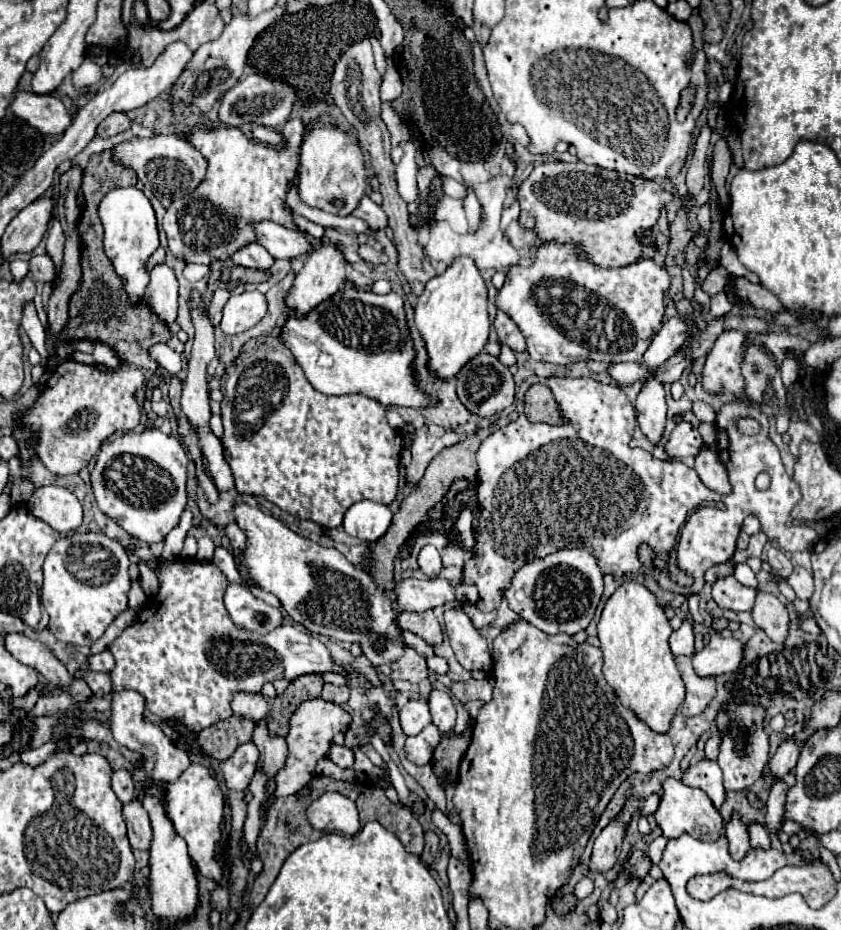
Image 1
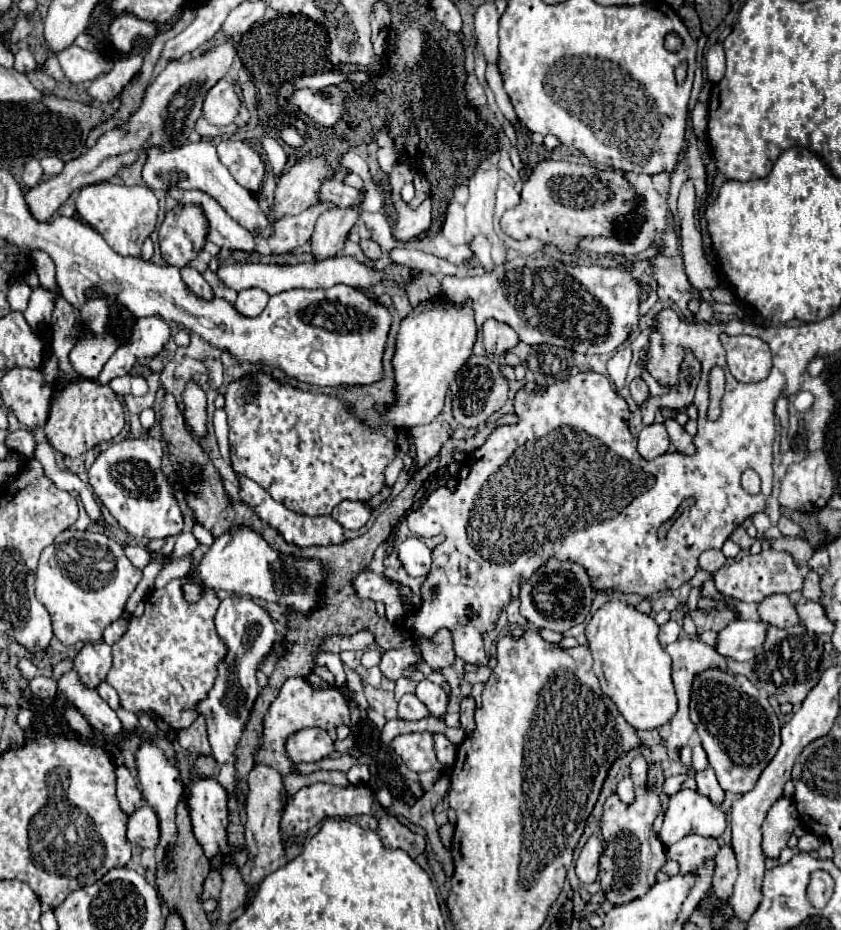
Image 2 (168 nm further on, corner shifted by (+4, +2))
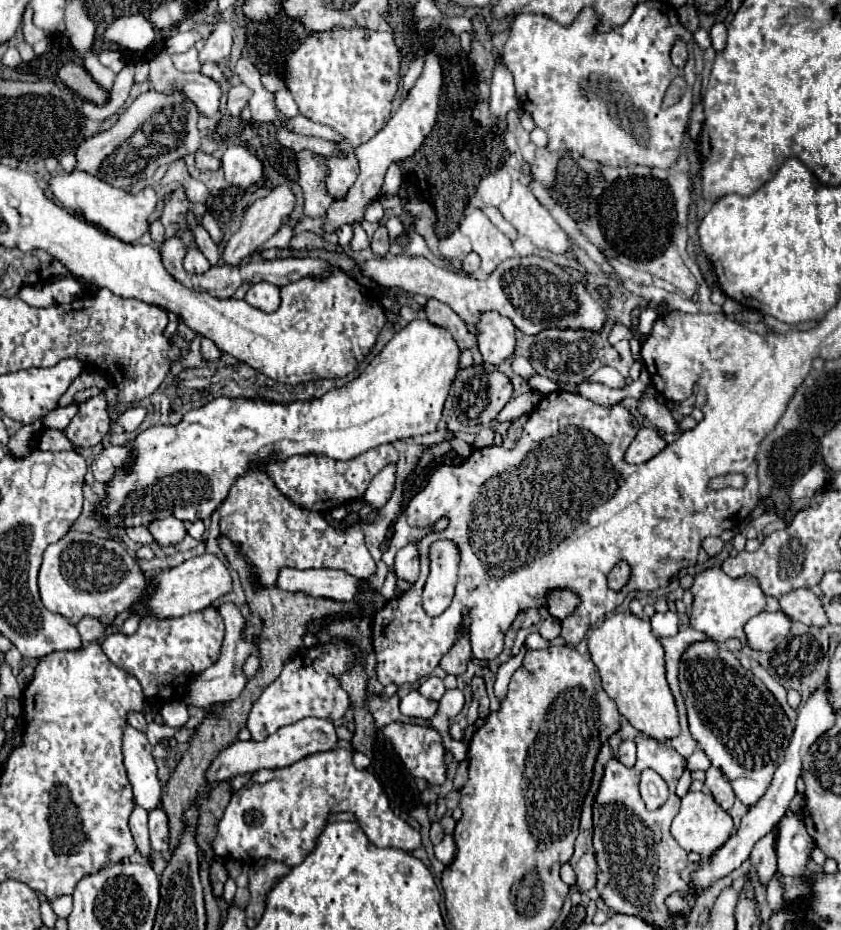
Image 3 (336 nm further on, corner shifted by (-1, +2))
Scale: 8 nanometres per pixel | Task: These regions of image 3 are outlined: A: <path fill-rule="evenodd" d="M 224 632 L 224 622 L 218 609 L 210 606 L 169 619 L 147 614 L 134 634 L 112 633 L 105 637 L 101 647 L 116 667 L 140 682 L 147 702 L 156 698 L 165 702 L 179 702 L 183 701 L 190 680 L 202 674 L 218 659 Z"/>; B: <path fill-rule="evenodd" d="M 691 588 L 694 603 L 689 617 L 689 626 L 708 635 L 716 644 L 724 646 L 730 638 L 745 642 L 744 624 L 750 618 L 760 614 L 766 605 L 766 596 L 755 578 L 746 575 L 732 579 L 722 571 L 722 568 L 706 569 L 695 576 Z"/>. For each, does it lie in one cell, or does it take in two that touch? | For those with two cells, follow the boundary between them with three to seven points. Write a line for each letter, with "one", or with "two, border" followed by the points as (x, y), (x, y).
A: one
B: one

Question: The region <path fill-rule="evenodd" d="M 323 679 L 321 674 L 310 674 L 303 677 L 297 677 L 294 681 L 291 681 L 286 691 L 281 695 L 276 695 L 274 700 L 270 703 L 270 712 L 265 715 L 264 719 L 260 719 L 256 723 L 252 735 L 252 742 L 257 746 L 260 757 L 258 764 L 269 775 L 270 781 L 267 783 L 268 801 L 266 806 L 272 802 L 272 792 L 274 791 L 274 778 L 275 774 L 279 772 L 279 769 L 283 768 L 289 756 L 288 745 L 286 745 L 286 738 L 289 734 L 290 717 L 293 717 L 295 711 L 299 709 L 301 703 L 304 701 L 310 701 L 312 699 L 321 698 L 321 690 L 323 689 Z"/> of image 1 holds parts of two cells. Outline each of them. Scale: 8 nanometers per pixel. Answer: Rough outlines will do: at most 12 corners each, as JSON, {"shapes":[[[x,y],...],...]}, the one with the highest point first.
{"shapes":[[[321,674],[291,681],[270,703],[270,732],[287,738],[290,717],[321,698]],[[270,714],[256,723],[252,742],[258,764],[269,775],[268,801],[274,778],[289,756],[286,738],[269,729]]]}

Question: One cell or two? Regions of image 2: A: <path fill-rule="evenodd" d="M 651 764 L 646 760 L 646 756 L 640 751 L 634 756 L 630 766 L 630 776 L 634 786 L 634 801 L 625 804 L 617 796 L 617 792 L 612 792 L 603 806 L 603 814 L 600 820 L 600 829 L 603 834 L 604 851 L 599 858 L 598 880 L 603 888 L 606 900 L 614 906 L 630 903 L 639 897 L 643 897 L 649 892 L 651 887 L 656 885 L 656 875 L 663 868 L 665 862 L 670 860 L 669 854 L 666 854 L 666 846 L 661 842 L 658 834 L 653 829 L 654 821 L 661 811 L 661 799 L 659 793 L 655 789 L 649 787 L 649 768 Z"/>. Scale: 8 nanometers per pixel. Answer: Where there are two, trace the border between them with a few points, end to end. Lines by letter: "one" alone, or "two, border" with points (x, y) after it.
A: one

